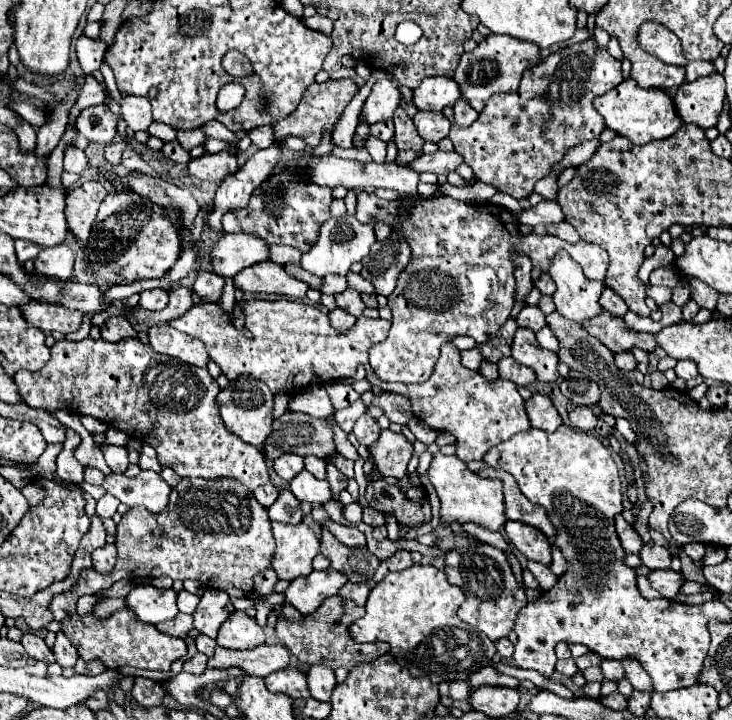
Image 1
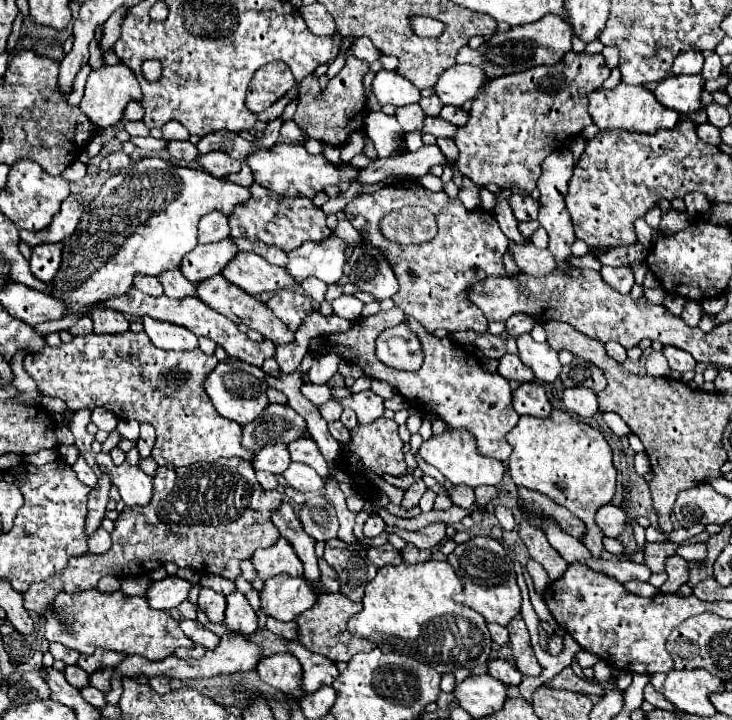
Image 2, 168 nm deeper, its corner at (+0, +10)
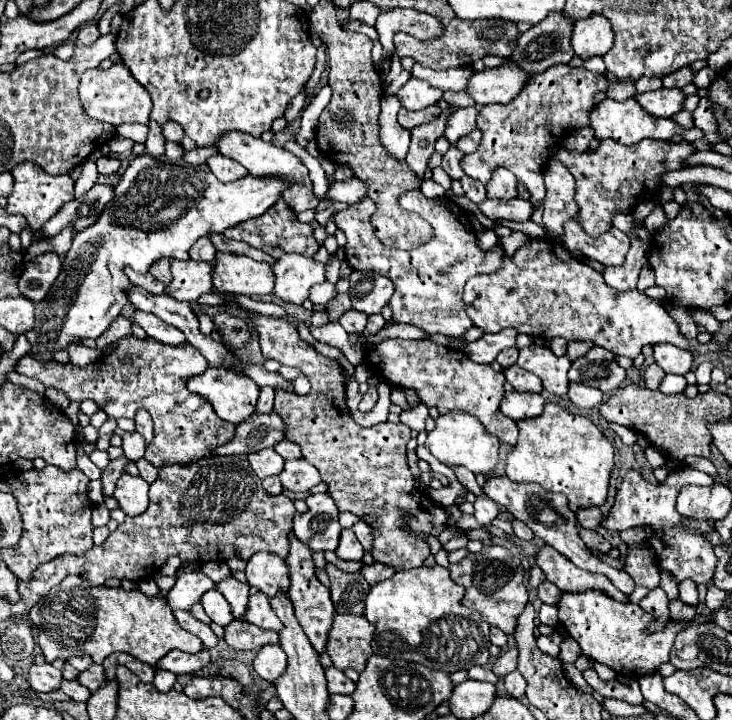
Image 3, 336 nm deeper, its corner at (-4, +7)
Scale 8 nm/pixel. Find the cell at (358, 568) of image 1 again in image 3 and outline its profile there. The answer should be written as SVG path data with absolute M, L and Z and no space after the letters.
M326 565L326 575L330 579L330 595L336 613L364 613L364 599L370 591L370 585L362 579L360 573L344 573L334 565Z

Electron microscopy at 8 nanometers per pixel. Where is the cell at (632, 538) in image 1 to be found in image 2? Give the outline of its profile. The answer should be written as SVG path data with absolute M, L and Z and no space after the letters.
M606 504L598 510L596 520L598 520L598 526L602 528L602 532L606 536L618 538L626 526L626 512L614 504Z

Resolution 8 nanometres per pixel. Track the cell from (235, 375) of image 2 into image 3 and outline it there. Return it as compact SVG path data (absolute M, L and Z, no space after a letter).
M208 367L202 375L194 375L186 381L186 387L190 393L196 393L200 397L206 397L206 401L212 405L212 409L216 411L216 415L228 423L240 423L246 417L250 417L254 413L254 405L256 399L260 395L260 387L246 375L236 375L224 369L214 369Z

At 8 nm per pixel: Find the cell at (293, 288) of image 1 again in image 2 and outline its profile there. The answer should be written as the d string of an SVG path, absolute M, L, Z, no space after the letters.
M238 252L222 276L252 296L296 286L282 266L274 266L252 252Z

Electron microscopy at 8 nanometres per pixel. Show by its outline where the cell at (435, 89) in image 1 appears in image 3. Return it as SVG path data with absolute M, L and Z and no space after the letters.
M506 61L496 69L474 73L466 93L470 93L480 107L488 103L510 103L518 93L522 93L522 87L526 87L528 79L528 71L522 71L522 67L516 63Z

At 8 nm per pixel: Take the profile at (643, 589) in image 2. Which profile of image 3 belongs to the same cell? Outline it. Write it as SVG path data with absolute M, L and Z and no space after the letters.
M550 545L542 547L536 555L536 565L544 571L546 579L554 583L562 593L582 593L582 591L602 591L614 601L626 601L628 597L618 591L606 575L590 573L578 569L574 563L570 563L564 555L554 551Z

